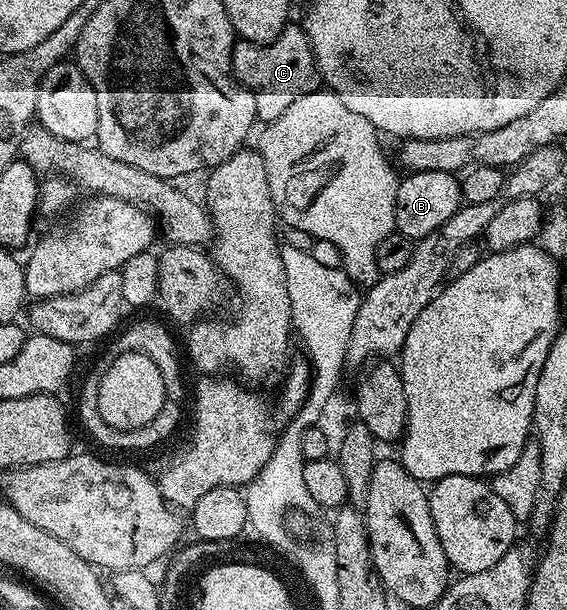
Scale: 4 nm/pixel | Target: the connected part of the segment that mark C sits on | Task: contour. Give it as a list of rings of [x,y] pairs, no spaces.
[[[300,25],[285,27],[273,43],[261,47],[257,43],[233,42],[232,74],[254,97],[257,120],[264,125],[282,117],[298,97],[317,90],[322,83],[316,58],[312,56],[312,46]]]

